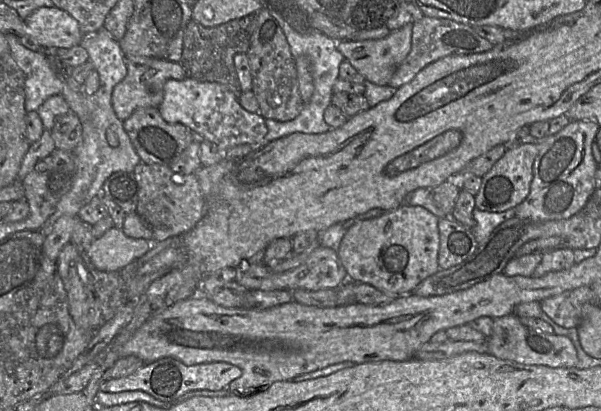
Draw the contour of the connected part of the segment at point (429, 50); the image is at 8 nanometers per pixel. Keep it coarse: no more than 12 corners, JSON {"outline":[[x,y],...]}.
{"outline":[[424,16],[388,85],[399,88],[428,64],[495,45],[469,25]]}

